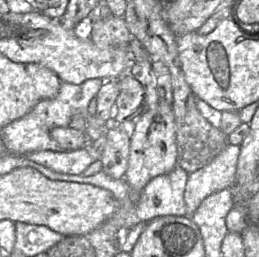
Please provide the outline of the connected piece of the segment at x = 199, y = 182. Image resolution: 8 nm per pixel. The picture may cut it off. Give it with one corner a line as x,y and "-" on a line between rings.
228,143
210,163
188,174
184,190
187,216
209,195
234,185
239,154
240,146

